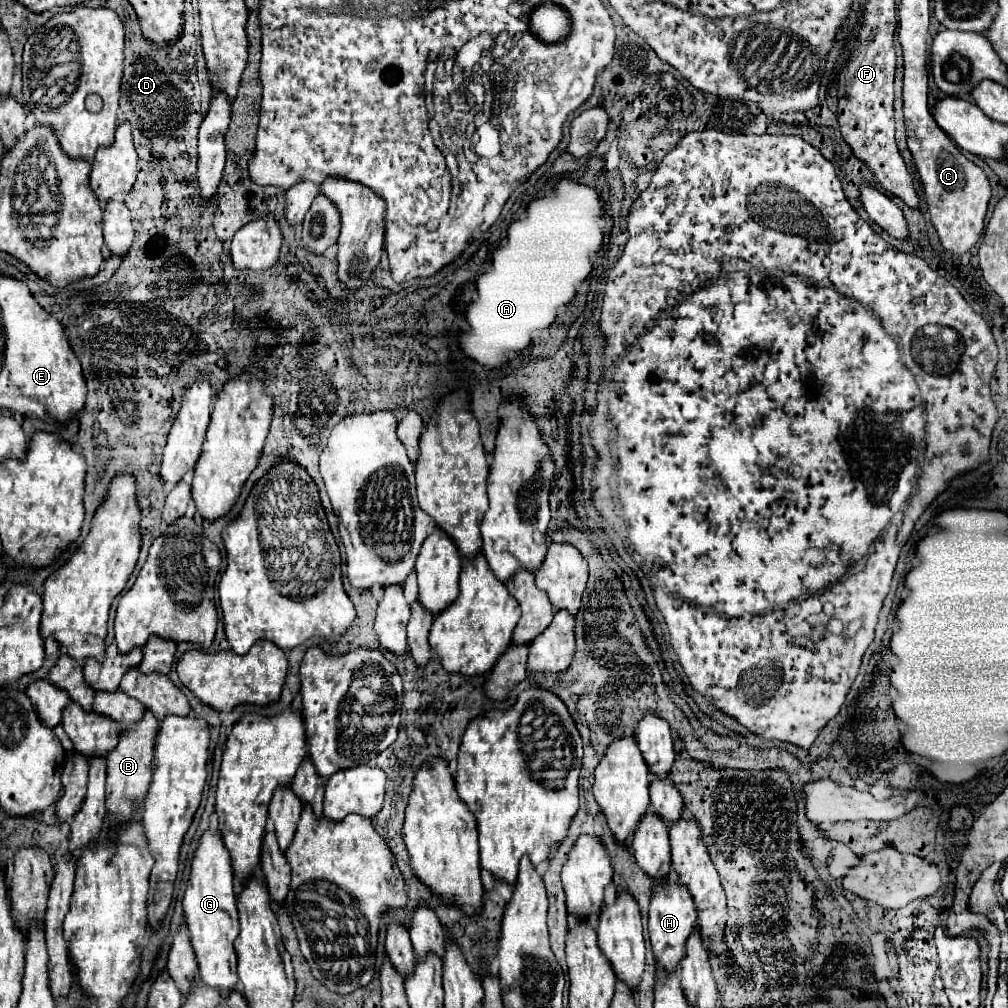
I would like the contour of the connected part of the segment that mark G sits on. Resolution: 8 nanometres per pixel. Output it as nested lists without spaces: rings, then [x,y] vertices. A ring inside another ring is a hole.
[[[207,830],[199,840],[183,898],[183,910],[203,982],[229,994],[237,986],[237,954],[233,940],[239,934],[239,922],[235,908],[231,858],[219,830]]]

